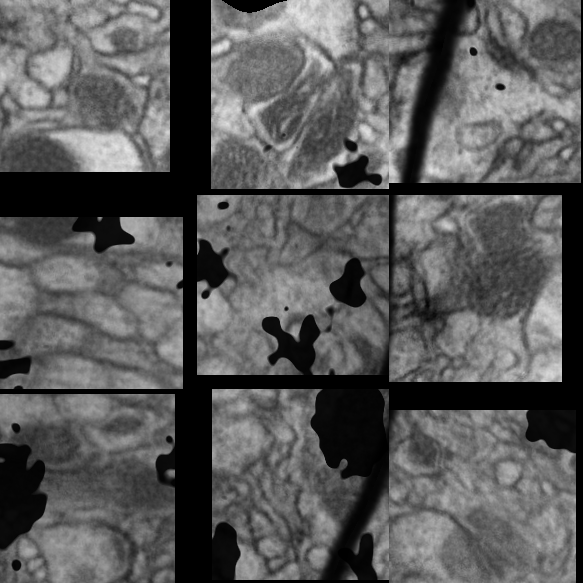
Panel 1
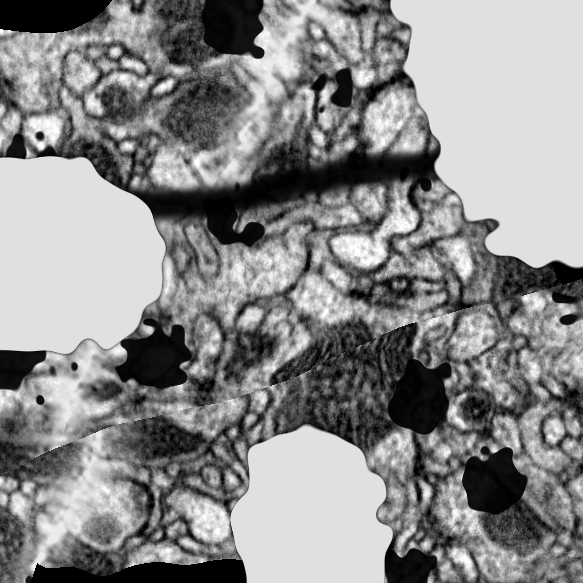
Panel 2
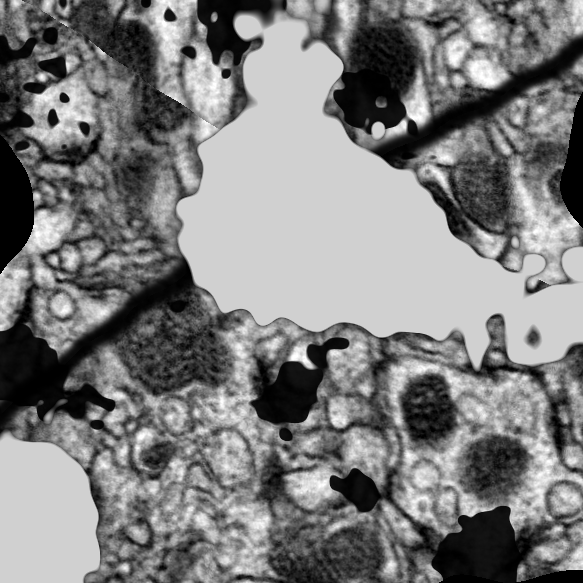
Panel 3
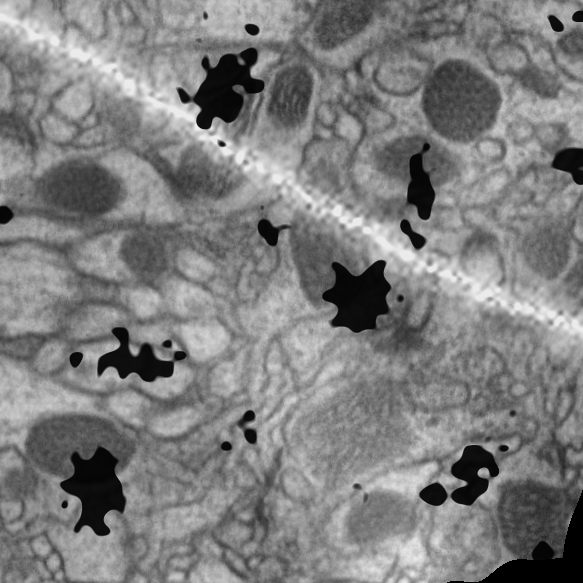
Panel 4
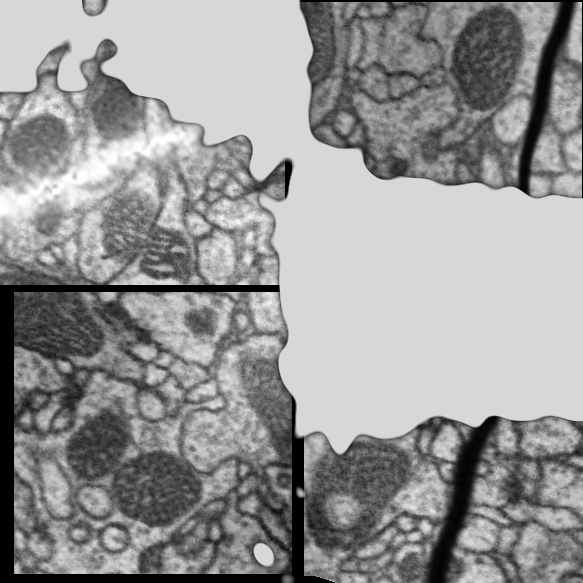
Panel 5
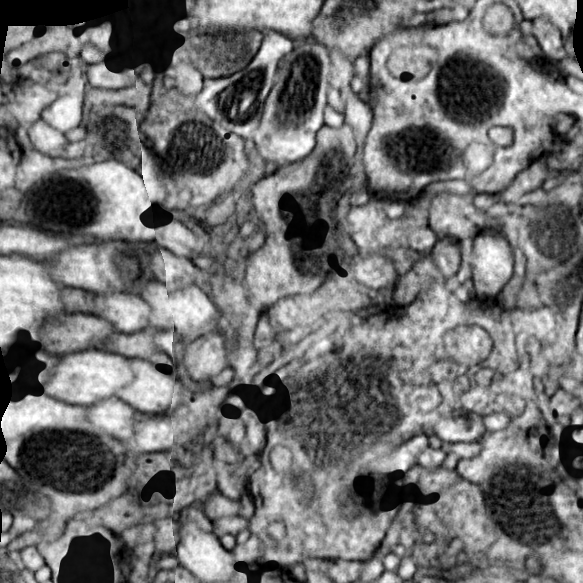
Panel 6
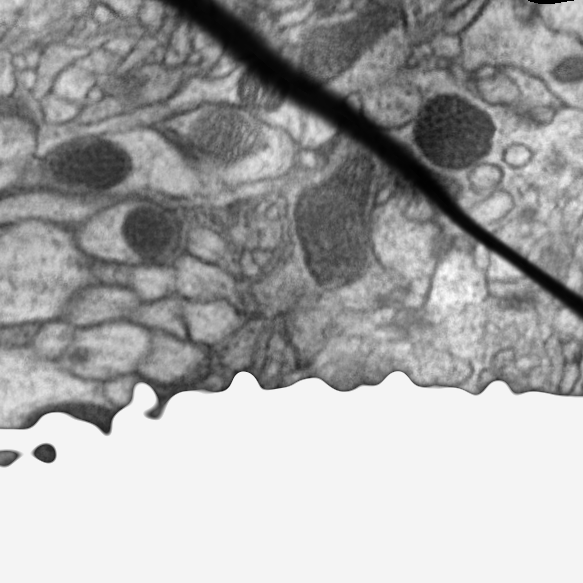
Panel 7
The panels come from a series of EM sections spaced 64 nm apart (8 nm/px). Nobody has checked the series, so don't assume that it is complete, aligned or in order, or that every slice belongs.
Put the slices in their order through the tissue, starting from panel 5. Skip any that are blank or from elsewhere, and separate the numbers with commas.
5, 7, 4, 6, 3, 1, 2

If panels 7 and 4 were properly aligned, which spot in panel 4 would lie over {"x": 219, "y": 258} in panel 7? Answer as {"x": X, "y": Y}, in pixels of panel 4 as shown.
{"x": 215, "y": 282}

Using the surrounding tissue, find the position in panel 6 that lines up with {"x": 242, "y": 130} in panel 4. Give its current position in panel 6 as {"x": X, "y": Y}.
{"x": 254, "y": 114}

